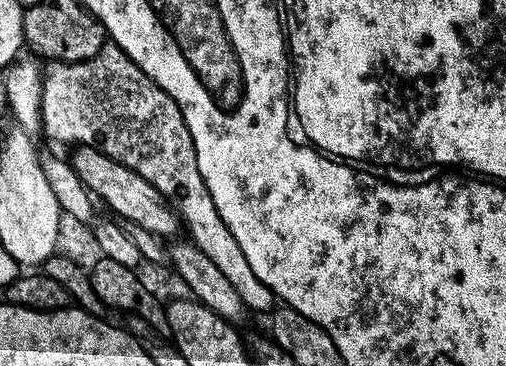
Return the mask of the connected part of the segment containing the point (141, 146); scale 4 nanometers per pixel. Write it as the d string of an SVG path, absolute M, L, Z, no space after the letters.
M108 41L100 49L100 53L96 53L96 57L92 57L83 63L56 63L51 62L45 68L44 78L42 80L42 121L41 126L54 139L59 139L62 143L74 143L73 145L81 145L84 147L94 147L97 151L103 151L108 157L112 157L117 163L128 165L128 169L138 171L140 177L144 177L144 181L148 181L152 185L156 185L156 189L167 199L174 208L181 226L187 231L189 238L195 245L202 250L204 257L208 257L208 261L213 261L220 269L220 273L224 273L224 277L228 277L228 281L232 285L232 289L236 289L236 293L240 293L240 301L244 301L247 312L254 311L273 312L276 307L276 296L272 293L272 289L268 289L268 285L264 285L264 281L260 281L260 277L256 277L256 273L252 273L252 265L248 265L248 261L244 261L244 252L240 250L240 245L236 245L236 237L232 237L232 229L228 229L228 225L224 225L224 217L220 217L220 213L216 209L216 201L212 201L212 193L208 193L208 185L204 181L204 177L200 177L200 165L196 161L196 149L192 137L188 133L188 125L184 121L184 117L180 113L180 109L176 105L176 101L172 101L172 97L168 97L168 93L164 89L160 89L160 85L156 85L146 76L144 69L140 69L140 65L136 65L136 61L132 61L128 57L128 53L124 53L112 41Z

